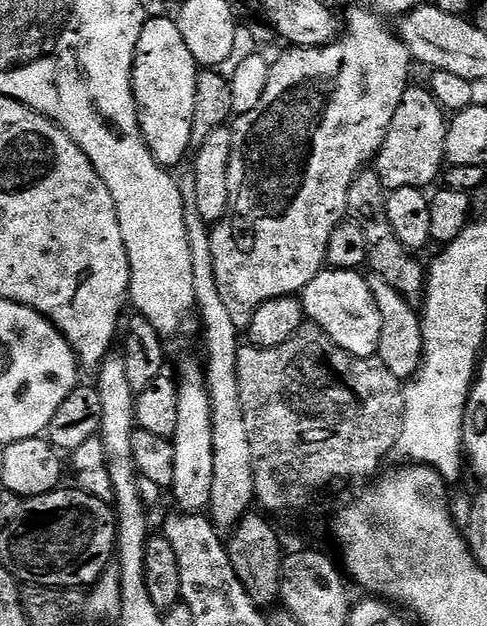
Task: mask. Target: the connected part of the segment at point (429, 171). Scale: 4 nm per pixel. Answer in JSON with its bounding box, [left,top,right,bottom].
[375,88,447,191]

